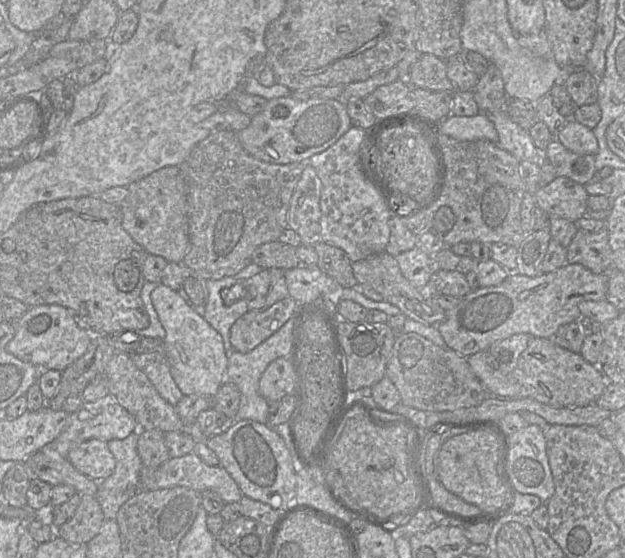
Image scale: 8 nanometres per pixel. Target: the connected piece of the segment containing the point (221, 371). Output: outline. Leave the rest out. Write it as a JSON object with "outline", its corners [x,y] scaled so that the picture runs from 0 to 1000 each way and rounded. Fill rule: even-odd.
{"outline":[[[254,509],[242,525],[245,548],[264,590],[261,629],[272,665],[293,708],[344,710],[362,683],[365,633],[355,602],[274,516]]]}

